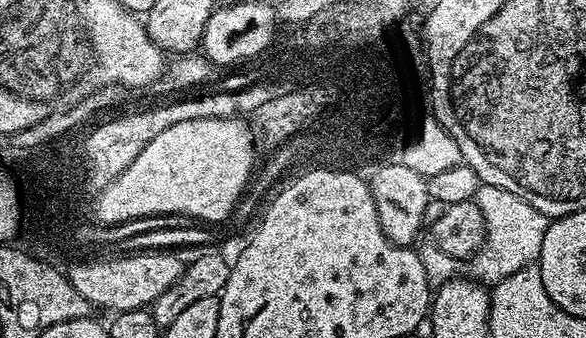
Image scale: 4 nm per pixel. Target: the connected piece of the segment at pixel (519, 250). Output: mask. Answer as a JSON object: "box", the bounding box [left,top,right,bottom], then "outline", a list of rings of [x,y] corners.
{"box":[472,185,548,283],"outline":[[[482,185],[480,191],[482,194],[477,195],[476,202],[483,213],[486,237],[480,250],[472,257],[473,276],[483,283],[497,283],[526,265],[535,264],[541,258],[542,245],[548,240],[548,219],[536,211],[536,207],[506,189]]]}

